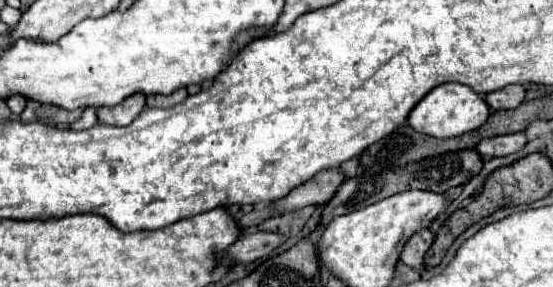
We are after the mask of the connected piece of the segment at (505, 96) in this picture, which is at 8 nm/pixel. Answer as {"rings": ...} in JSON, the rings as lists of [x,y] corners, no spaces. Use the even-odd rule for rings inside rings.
{"rings":[[[514,84],[514,86],[506,86],[502,90],[496,90],[496,92],[490,92],[484,96],[484,100],[488,102],[488,106],[492,110],[504,110],[504,108],[516,108],[524,102],[526,98],[526,88],[520,86],[520,84]]]}

